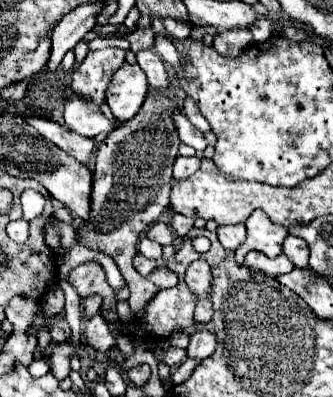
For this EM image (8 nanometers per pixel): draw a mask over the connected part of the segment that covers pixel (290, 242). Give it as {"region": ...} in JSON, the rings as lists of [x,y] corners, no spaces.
{"region":[[[288,236],[284,240],[284,254],[292,260],[292,264],[296,268],[308,266],[308,246],[304,244],[304,240],[300,240],[296,236]]]}

